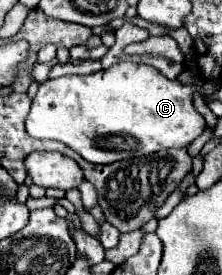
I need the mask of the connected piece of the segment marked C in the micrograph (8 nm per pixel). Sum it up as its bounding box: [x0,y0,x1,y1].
[25,61,205,165]

